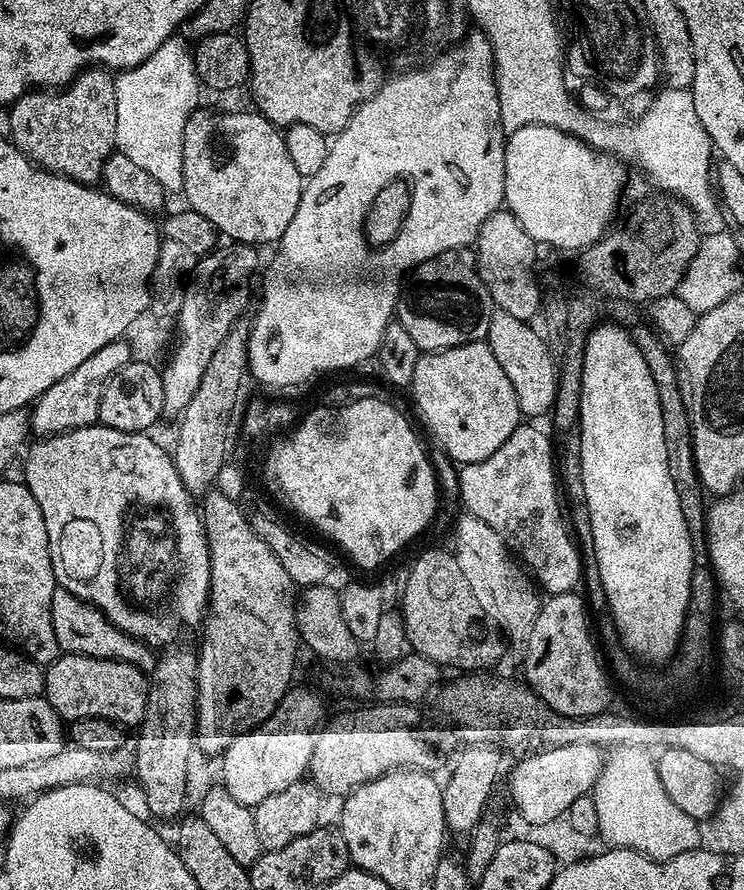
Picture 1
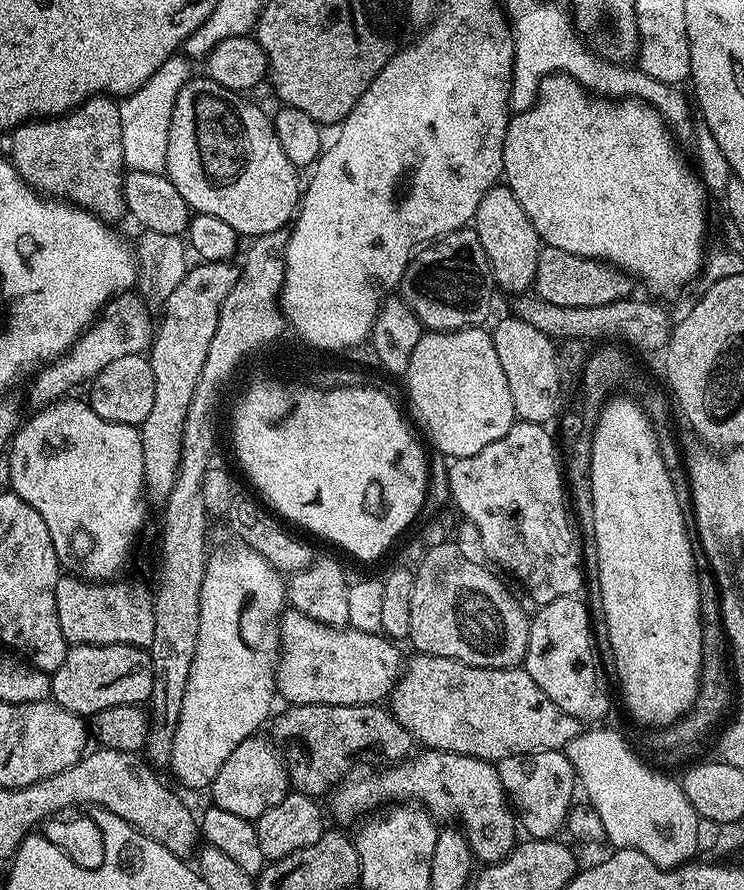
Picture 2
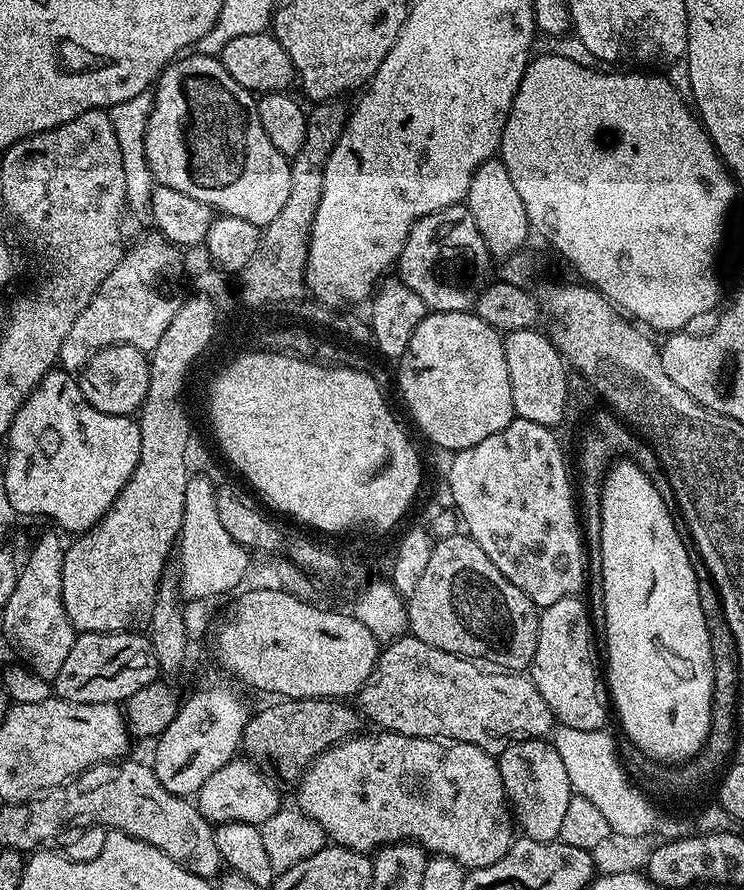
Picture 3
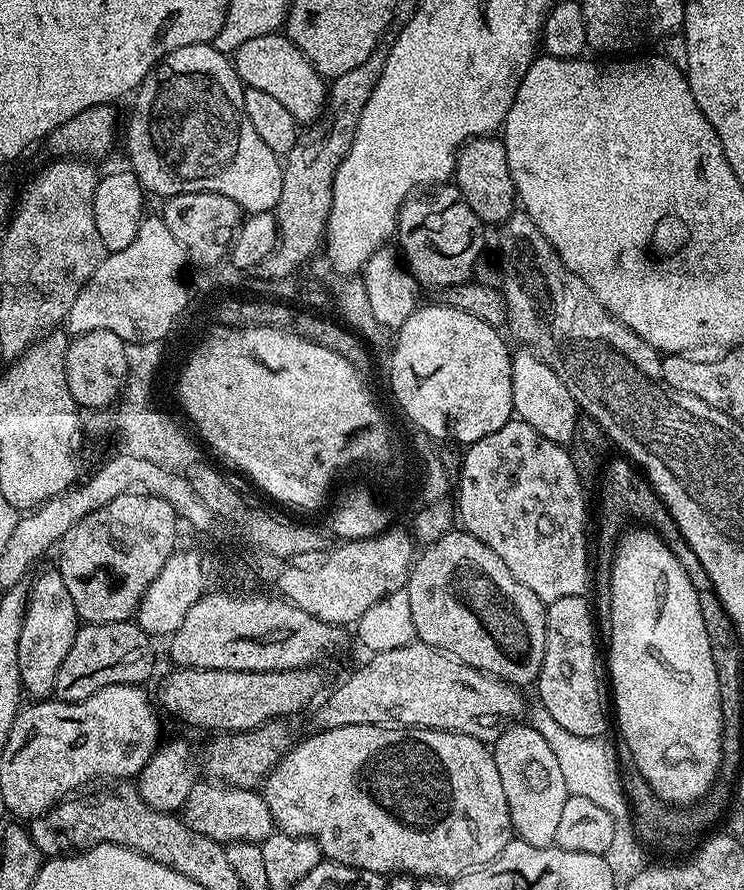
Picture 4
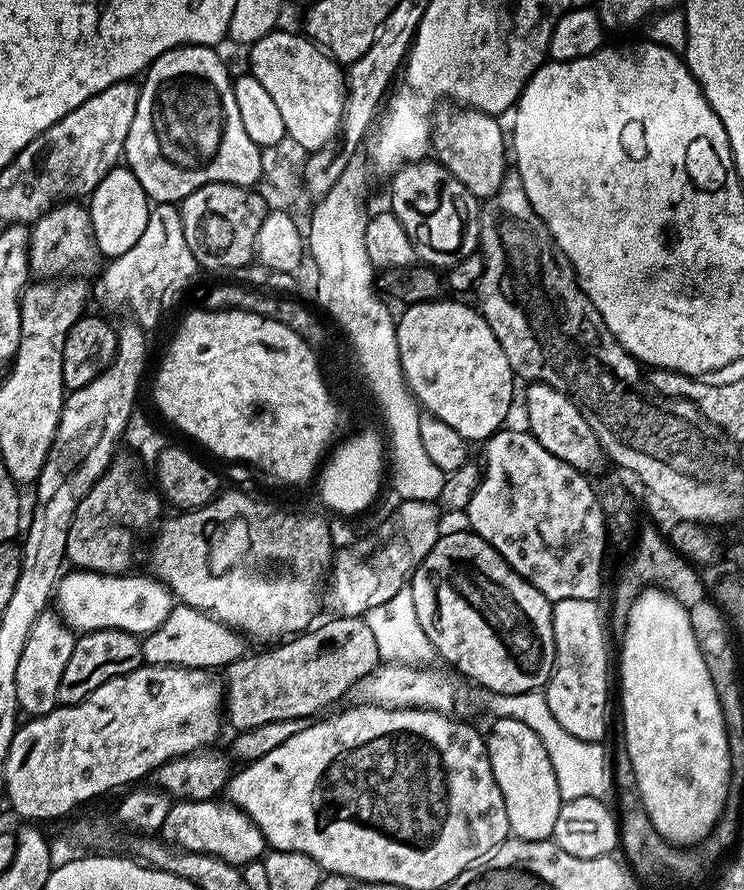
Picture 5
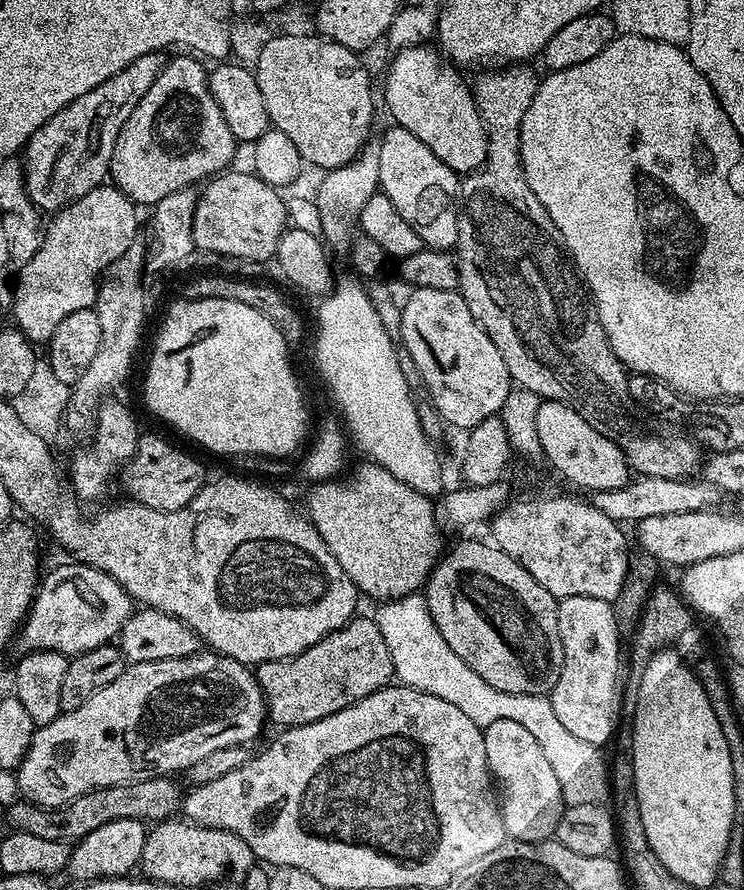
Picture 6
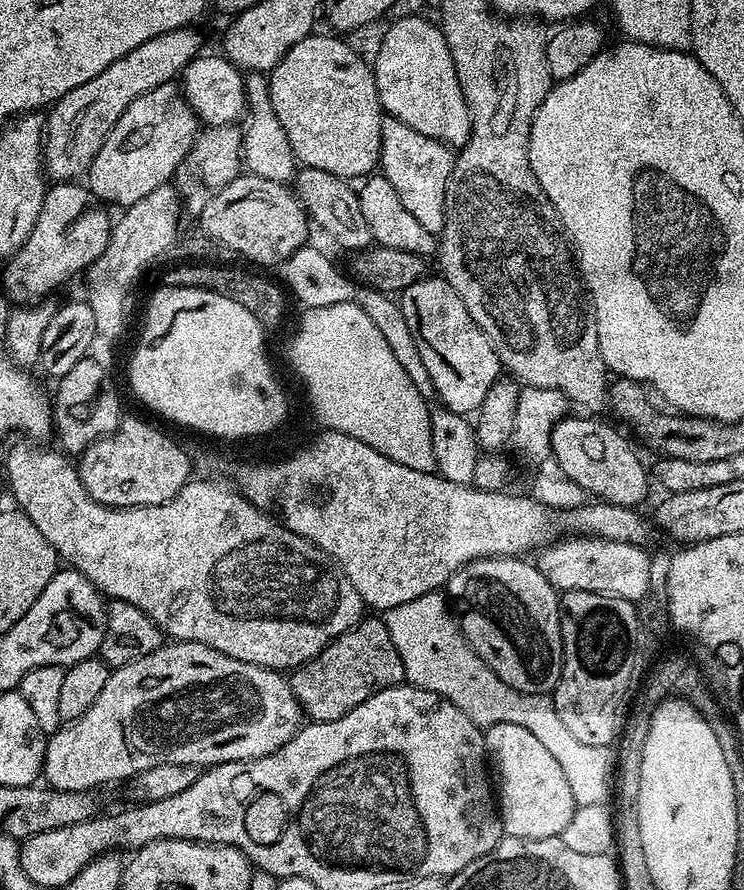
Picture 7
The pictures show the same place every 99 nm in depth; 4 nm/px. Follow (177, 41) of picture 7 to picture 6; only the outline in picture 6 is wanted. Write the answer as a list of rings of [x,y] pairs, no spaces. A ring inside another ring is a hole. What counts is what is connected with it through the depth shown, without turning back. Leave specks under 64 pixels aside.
[[[163,51],[134,58],[126,70],[118,70],[114,78],[106,78],[102,86],[94,86],[94,90],[82,94],[82,98],[74,98],[70,106],[58,110],[54,118],[30,137],[22,149],[24,189],[41,213],[55,214],[105,183],[112,166],[114,142],[118,142],[126,118],[134,114],[134,106],[142,102],[142,94],[146,94],[146,90],[154,86],[154,78],[162,74],[165,63]]]

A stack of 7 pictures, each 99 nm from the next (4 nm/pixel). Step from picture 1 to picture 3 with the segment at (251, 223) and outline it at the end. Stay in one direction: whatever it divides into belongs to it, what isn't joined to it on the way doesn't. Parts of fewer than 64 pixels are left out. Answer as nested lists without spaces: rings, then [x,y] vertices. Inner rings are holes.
[[[184,54],[171,61],[168,67],[160,73],[154,84],[154,95],[152,97],[152,109],[146,126],[146,162],[152,172],[153,181],[159,186],[170,186],[170,190],[178,190],[182,194],[190,194],[190,198],[198,198],[198,202],[208,204],[217,213],[234,218],[244,218],[257,226],[263,226],[274,222],[282,211],[282,205],[286,203],[290,195],[290,170],[292,165],[289,157],[283,156],[278,150],[274,150],[274,142],[266,138],[266,130],[262,130],[262,118],[258,118],[256,109],[257,97],[249,92],[247,88],[238,86],[234,78],[222,66],[222,62],[215,56],[201,56],[199,54]]]

